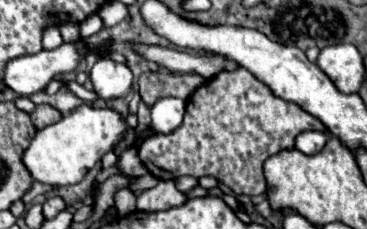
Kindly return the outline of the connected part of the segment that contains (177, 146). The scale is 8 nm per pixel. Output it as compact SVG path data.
M238 68L234 72L220 72L212 80L206 80L186 102L186 114L180 128L170 134L152 134L148 136L140 148L138 156L142 164L162 180L174 180L180 176L214 176L218 182L224 182L234 194L256 196L266 192L266 180L262 174L262 164L272 154L280 150L294 148L294 138L304 130L322 130L324 124L304 112L298 104L280 100L264 82L256 80L252 72L246 68Z

